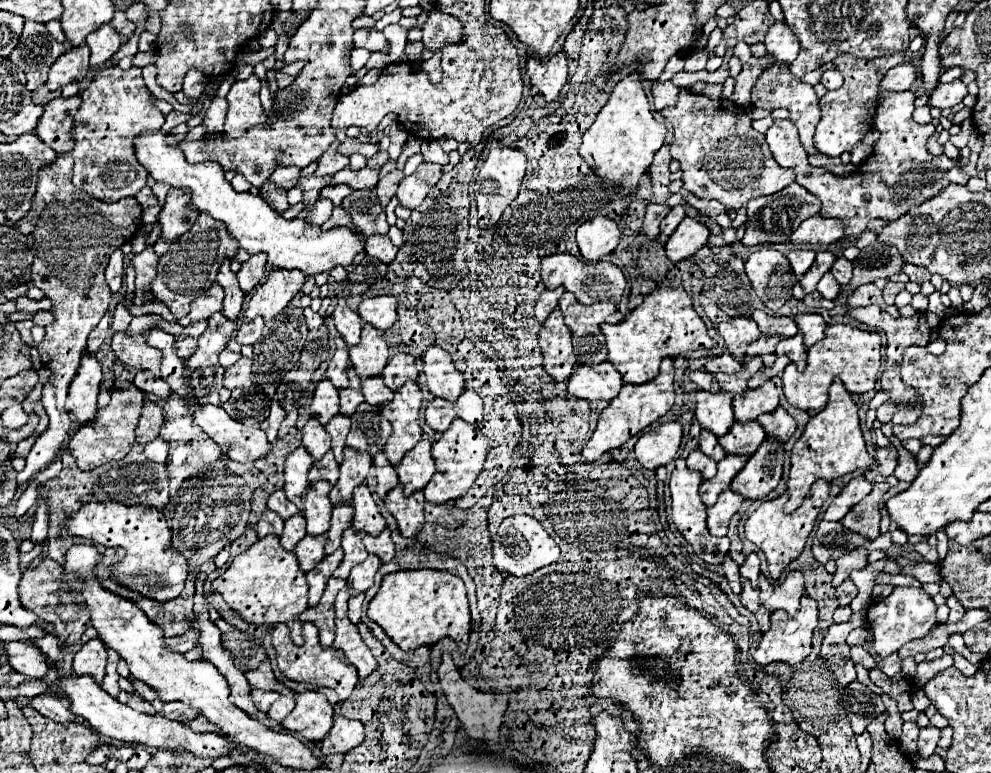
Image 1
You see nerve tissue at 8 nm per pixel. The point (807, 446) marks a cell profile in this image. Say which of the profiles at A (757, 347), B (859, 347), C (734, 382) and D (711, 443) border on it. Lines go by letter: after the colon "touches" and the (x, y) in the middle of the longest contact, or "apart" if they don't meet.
A: apart
B: touches (830, 386)
C: apart
D: apart

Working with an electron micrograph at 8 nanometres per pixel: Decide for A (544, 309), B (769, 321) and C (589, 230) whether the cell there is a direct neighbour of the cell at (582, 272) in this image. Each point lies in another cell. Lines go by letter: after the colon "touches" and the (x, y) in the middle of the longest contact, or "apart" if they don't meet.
A: touches (557, 287)
B: apart
C: touches (593, 261)

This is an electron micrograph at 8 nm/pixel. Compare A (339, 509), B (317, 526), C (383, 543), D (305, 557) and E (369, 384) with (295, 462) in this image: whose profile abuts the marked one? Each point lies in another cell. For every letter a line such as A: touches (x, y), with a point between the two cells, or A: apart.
A: apart
B: touches (303, 495)
C: apart
D: apart
E: apart

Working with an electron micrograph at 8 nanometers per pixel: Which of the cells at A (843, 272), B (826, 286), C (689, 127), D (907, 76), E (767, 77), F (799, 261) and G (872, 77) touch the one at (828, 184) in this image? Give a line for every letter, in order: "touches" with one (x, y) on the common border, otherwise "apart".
A: apart
B: apart
C: touches (776, 160)
D: touches (895, 91)
E: touches (797, 136)
F: apart
G: touches (876, 107)

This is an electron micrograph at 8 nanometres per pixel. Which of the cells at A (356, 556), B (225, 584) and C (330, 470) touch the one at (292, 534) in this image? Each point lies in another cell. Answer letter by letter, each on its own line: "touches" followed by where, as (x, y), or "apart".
A: apart
B: touches (284, 547)
C: apart

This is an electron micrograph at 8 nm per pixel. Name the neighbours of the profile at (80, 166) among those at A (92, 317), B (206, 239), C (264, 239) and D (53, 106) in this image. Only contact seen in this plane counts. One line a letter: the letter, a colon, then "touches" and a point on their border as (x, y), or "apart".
A: touches (89, 193)
B: apart
C: touches (135, 148)
D: touches (73, 121)

